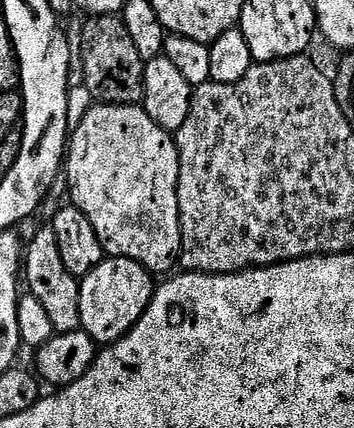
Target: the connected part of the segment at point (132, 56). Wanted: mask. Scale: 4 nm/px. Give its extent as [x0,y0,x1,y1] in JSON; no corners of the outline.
[84,16,144,106]

